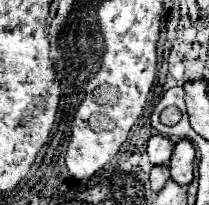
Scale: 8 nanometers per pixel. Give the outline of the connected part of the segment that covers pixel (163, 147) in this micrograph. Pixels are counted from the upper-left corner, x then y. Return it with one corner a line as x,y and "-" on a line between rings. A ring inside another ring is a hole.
156,134
148,140
148,156
150,156
150,162
154,166
158,164
168,164
170,156
172,156
172,148
174,148
174,142

